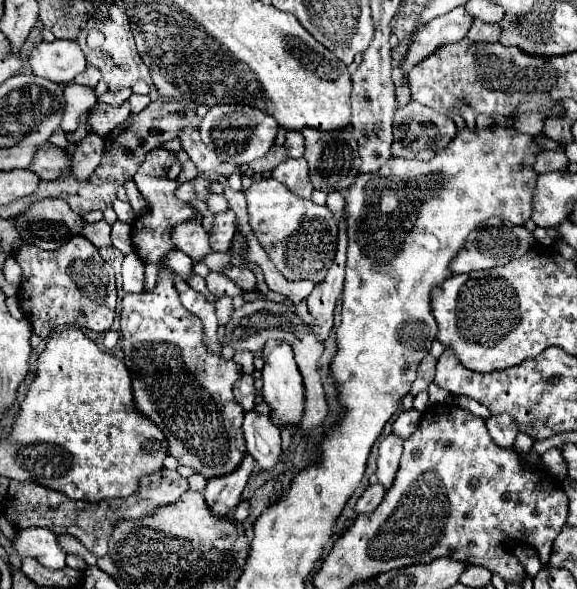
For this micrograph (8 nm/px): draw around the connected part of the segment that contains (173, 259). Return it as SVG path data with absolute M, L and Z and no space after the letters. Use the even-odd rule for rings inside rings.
M177 249L175 251L169 251L163 265L175 273L179 273L183 279L187 279L191 273L193 273L193 261L191 257L187 257L185 253L179 253Z

